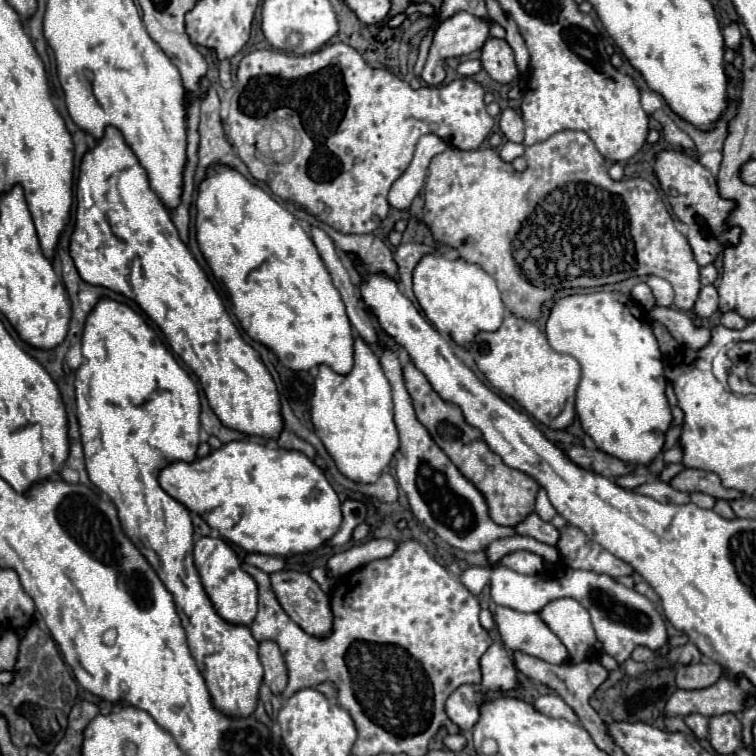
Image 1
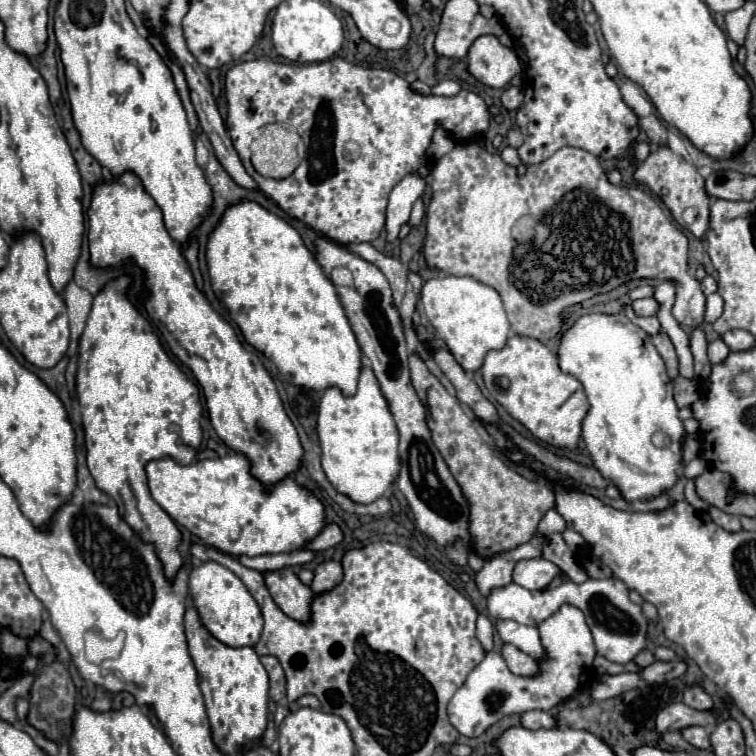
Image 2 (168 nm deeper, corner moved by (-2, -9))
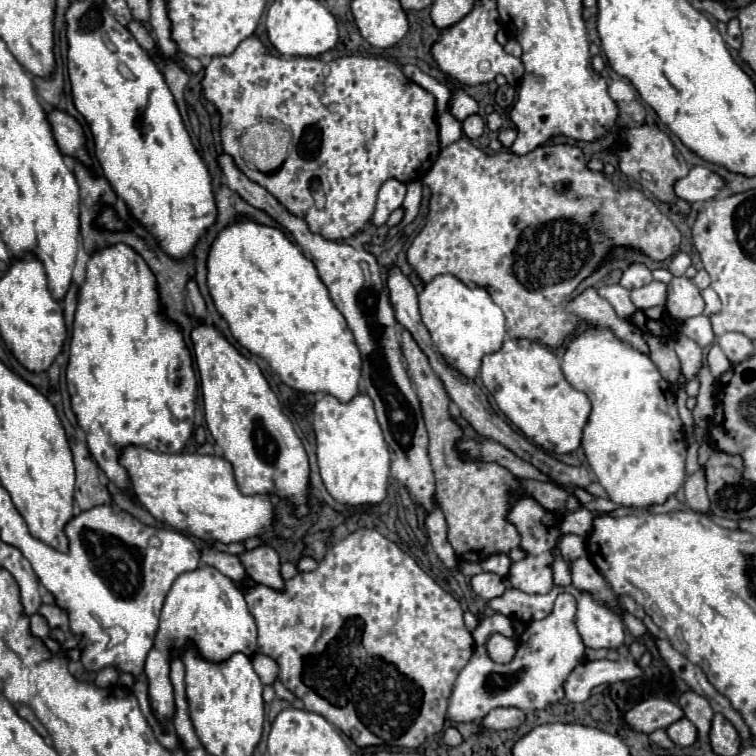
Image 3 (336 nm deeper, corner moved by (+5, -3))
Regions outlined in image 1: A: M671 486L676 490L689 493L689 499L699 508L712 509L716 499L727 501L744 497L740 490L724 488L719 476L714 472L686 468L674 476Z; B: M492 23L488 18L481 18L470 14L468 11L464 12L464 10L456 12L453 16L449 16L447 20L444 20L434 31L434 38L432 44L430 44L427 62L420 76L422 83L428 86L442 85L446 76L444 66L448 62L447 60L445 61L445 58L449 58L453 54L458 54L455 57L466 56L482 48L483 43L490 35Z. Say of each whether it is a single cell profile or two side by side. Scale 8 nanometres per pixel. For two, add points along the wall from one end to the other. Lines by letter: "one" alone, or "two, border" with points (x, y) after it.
A: two, border (689, 493), (691, 491), (700, 491), (711, 495), (715, 499)
B: one

